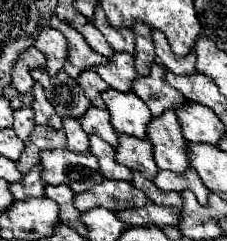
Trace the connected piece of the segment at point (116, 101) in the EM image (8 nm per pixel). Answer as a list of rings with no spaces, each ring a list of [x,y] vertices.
[[[106,90],[102,100],[110,112],[112,126],[120,134],[130,134],[134,138],[148,136],[148,124],[152,122],[150,108],[134,94],[122,94],[118,90]]]

